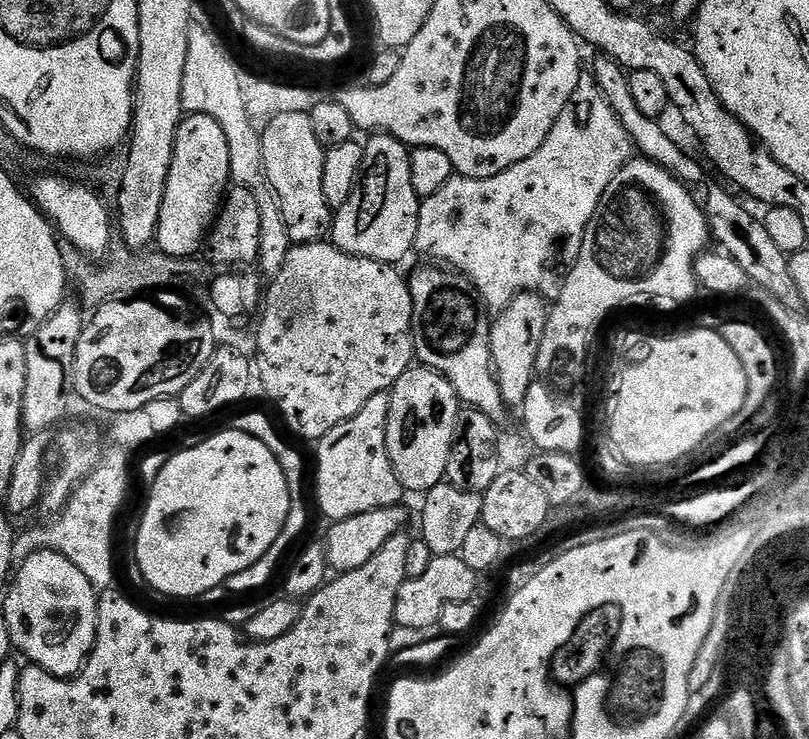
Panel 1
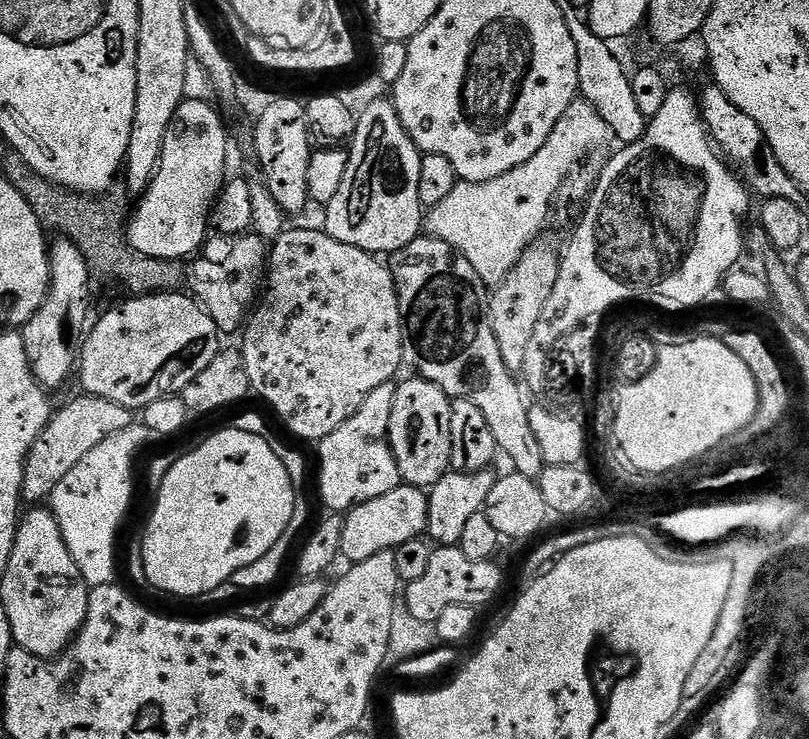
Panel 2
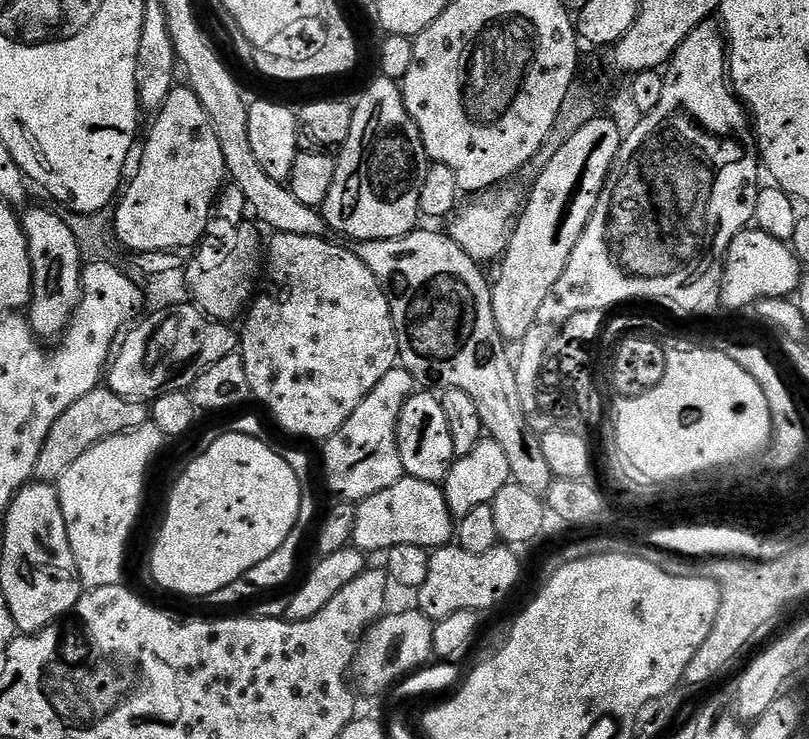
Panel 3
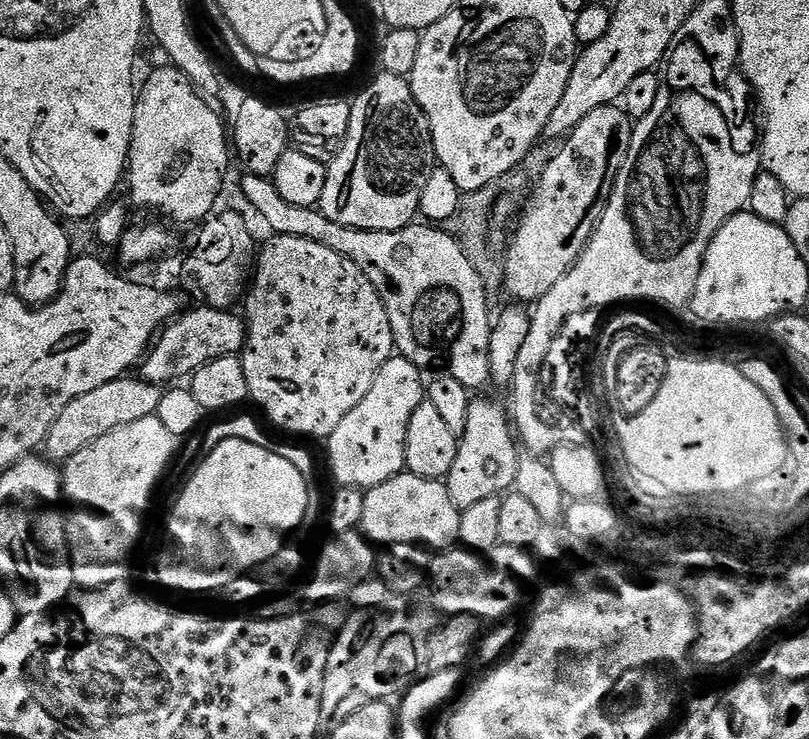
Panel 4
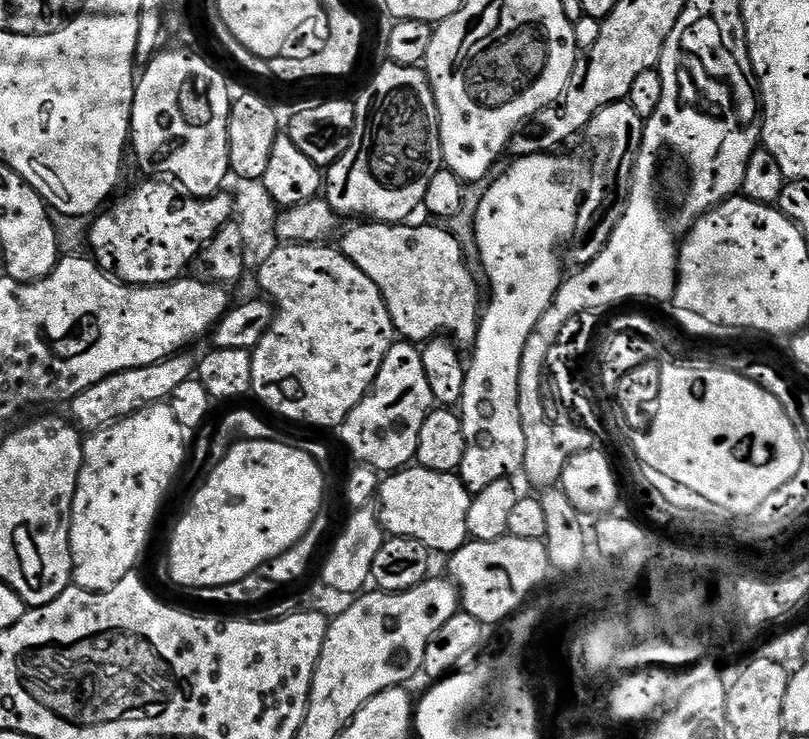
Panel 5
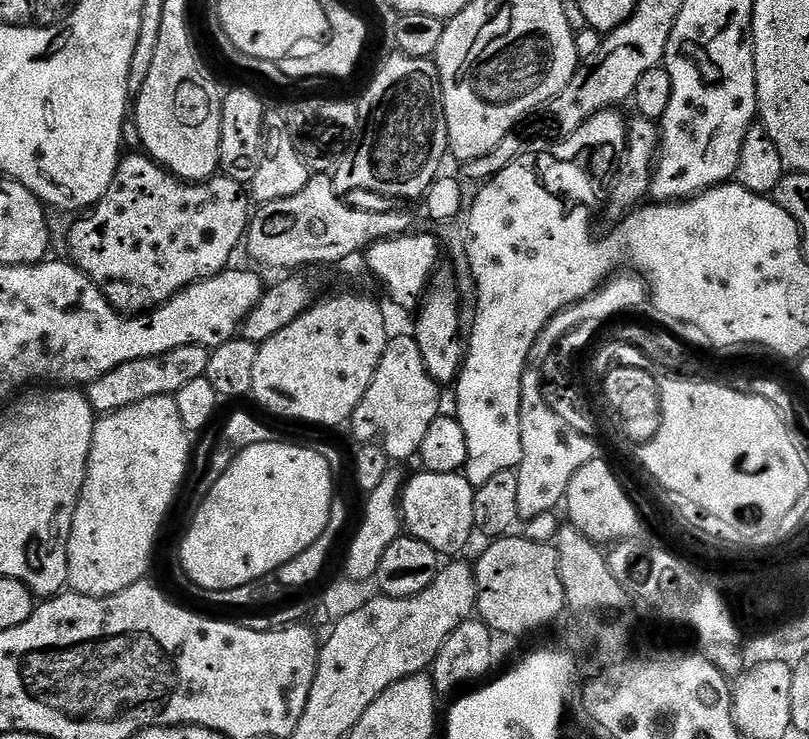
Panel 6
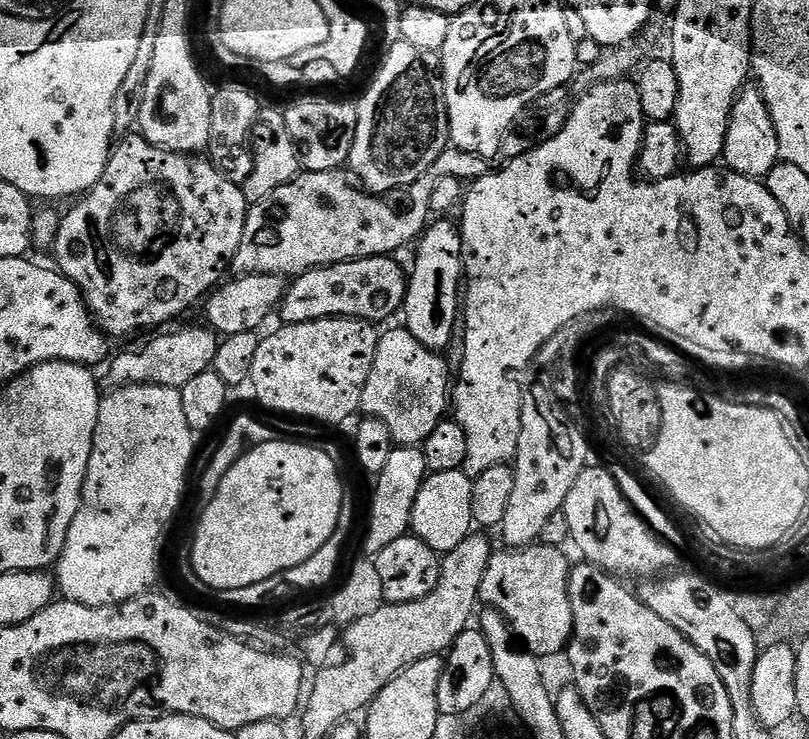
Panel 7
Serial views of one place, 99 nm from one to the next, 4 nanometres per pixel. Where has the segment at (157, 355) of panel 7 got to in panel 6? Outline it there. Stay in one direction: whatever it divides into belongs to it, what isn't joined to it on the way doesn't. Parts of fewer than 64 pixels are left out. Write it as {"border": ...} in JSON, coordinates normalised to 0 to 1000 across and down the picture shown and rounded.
{"border":[[[244,465],[220,474],[210,474],[199,482],[171,490],[151,490],[136,506],[126,506],[115,520],[108,521],[106,535],[114,545],[114,555],[120,560],[145,558],[166,544],[176,544],[192,536],[216,536],[225,522],[240,517],[240,512],[250,512],[255,506],[255,490],[258,472],[247,471]]]}

